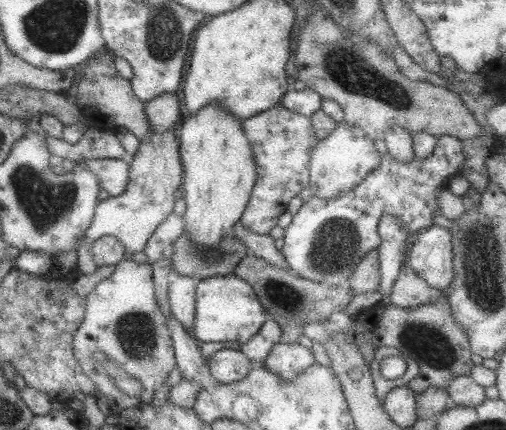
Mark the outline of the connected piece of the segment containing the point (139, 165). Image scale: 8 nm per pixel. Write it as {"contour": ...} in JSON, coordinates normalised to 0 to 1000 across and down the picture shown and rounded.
{"contour":[[[350,295],[326,305],[302,333],[277,333],[267,363],[251,367],[257,393],[247,444],[239,453],[215,456],[192,470],[180,521],[152,574],[154,635],[176,640],[190,628],[192,616],[176,598],[176,572],[196,551],[225,553],[253,591],[281,586],[302,537],[336,500],[348,467],[342,449],[358,440],[362,412]]]}

